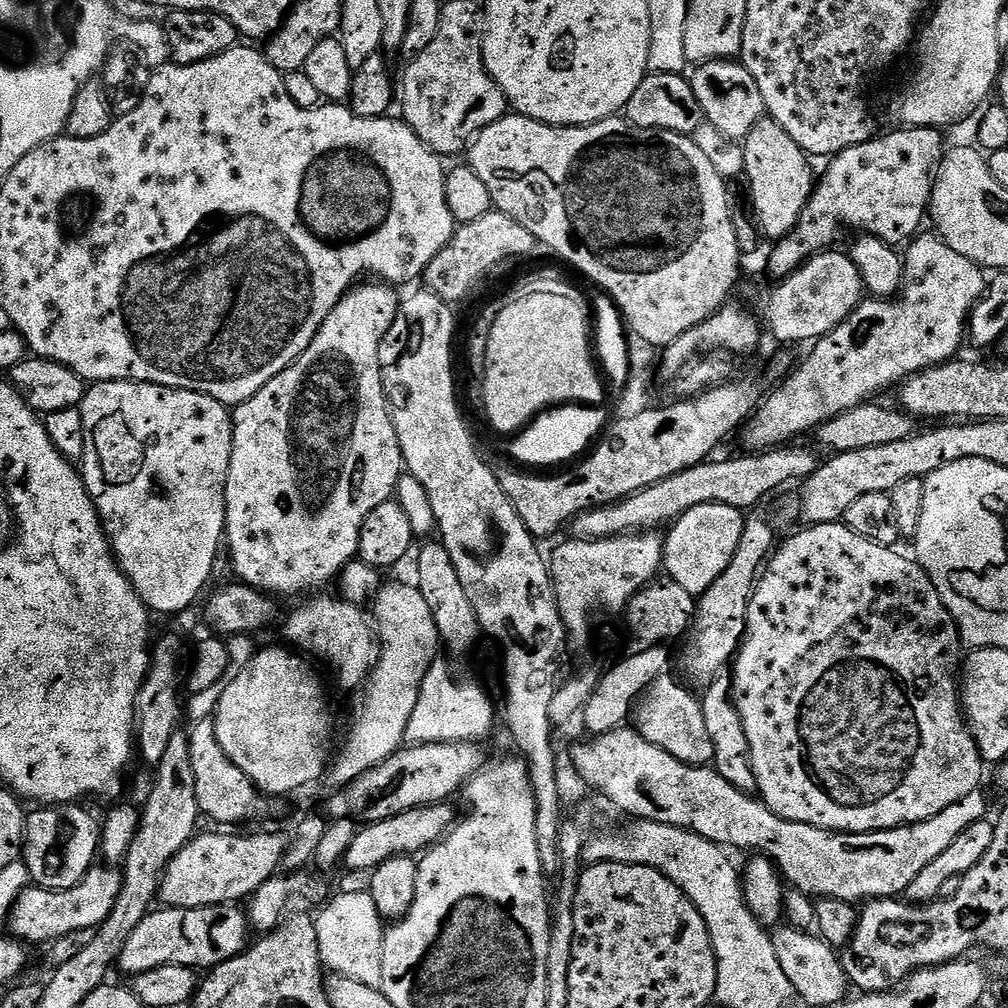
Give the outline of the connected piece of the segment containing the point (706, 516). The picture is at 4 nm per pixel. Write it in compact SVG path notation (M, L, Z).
M725 504L694 506L667 529L663 571L694 598L699 598L730 566L744 533L746 516L741 509Z

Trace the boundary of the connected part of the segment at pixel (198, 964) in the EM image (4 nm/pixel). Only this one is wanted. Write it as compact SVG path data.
M235 903L211 904L205 908L157 907L148 913L122 948L118 968L135 978L158 966L182 966L193 970L211 970L249 947L250 921Z

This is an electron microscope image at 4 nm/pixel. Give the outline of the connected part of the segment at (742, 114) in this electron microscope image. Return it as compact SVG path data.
M711 60L705 64L695 65L691 69L690 79L694 94L704 111L704 119L709 125L731 140L743 141L745 136L754 130L760 120L765 119L762 90L758 90L758 82L754 82L754 74L746 70L743 62L731 60Z

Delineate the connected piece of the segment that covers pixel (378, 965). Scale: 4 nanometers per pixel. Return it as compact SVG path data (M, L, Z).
M371 891L344 892L336 896L315 917L321 965L329 973L354 978L363 984L378 986L382 982L382 946L385 921Z

